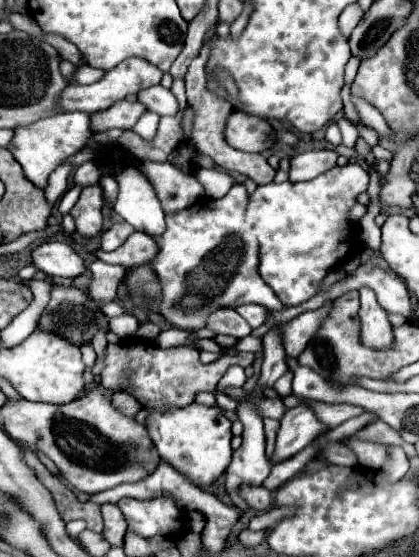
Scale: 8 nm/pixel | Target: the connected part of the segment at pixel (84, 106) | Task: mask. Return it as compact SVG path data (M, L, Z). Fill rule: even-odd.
M126 58L122 64L118 64L116 68L112 68L110 72L104 74L102 80L90 84L90 86L76 86L76 84L68 84L66 92L62 92L62 96L58 96L58 104L62 104L62 112L98 112L98 110L106 110L110 108L114 102L126 98L128 94L138 94L144 88L150 88L154 84L160 84L162 72L160 68L154 68L154 64L150 64L148 60L142 58Z

